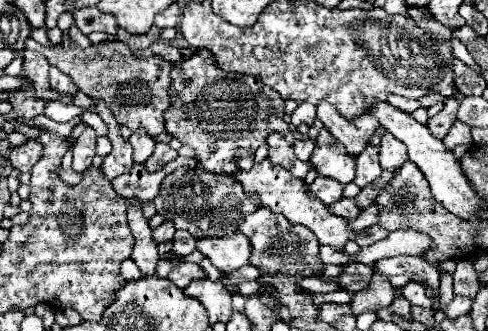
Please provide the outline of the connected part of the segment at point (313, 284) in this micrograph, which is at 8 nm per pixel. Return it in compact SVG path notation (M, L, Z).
M314 275L311 277L299 278L298 283L302 288L314 293L330 293L341 289L337 283L333 283L333 281L329 281L329 283L322 282L316 279Z

